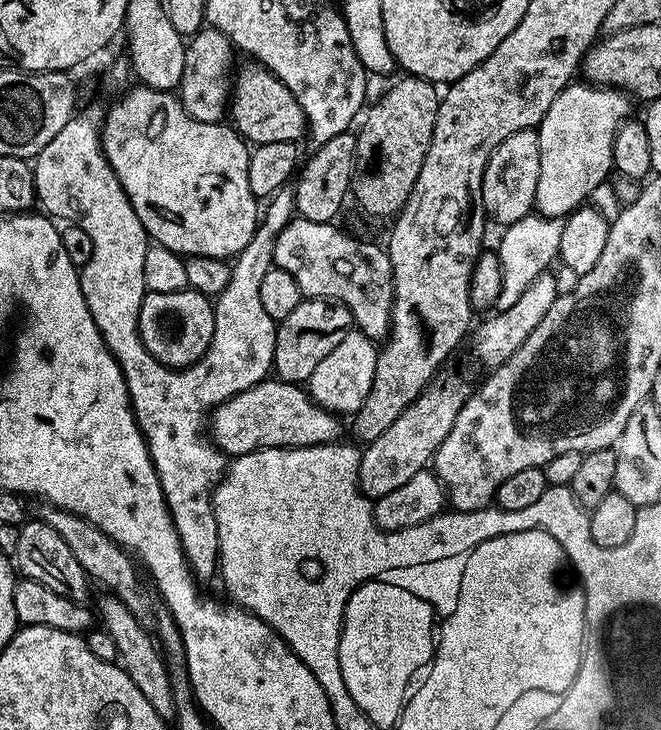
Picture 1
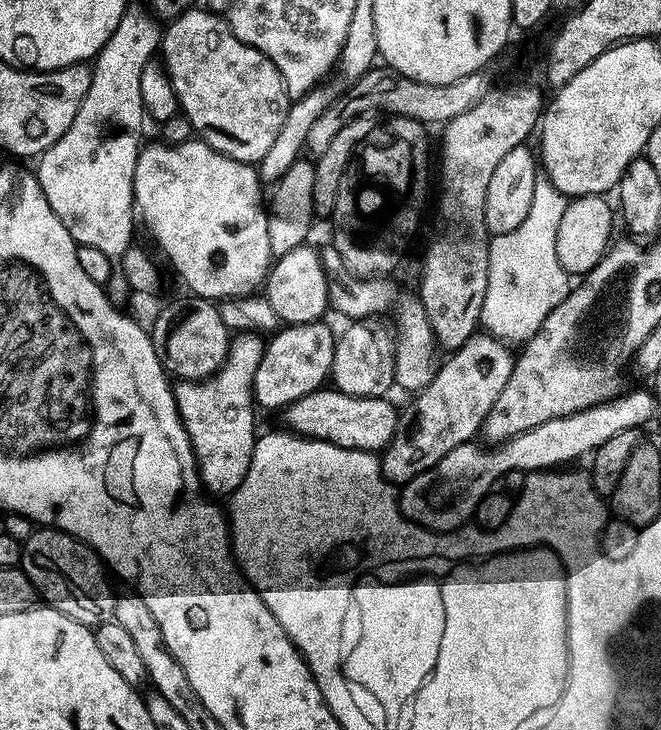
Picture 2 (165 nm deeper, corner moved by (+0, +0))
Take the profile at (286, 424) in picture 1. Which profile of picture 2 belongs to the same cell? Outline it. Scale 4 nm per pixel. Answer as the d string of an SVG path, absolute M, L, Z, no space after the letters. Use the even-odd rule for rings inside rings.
M325 386L306 394L306 398L298 398L298 402L283 409L283 427L298 436L325 440L346 450L380 454L396 437L396 429L401 422L401 417L396 416L396 408L390 401L391 399L378 396L351 396L336 391L335 387Z

